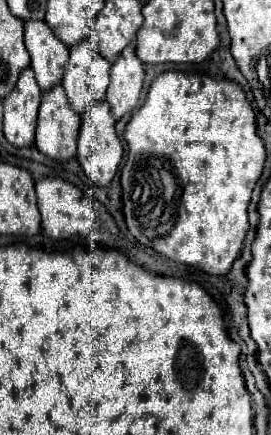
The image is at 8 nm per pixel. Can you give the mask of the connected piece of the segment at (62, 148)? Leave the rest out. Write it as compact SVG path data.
M57 85L41 99L35 147L55 161L71 161L77 157L79 127L81 119L71 109L63 87Z

